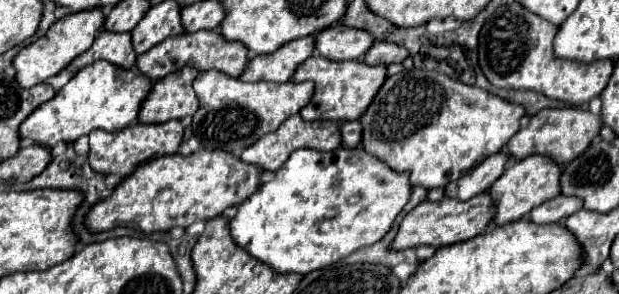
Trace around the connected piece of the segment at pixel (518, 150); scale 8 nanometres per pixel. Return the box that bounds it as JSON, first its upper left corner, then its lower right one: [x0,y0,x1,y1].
[507,107,601,165]

